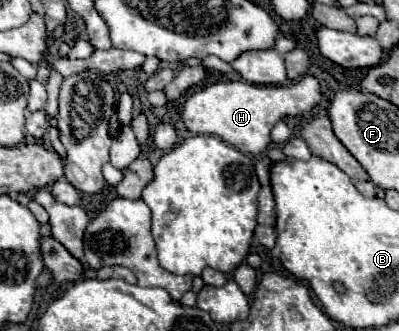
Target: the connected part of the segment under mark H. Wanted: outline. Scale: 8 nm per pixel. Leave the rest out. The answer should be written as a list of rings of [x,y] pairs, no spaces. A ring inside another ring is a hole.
[[[304,75],[294,85],[254,85],[248,81],[222,81],[192,93],[182,111],[186,129],[202,135],[216,135],[222,141],[270,141],[272,127],[286,119],[312,111],[322,101],[320,81]]]

